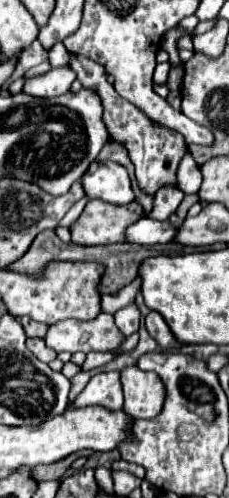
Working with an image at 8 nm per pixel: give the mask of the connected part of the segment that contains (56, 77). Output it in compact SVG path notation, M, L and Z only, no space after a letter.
M58 67L50 69L44 75L26 77L24 79L24 91L32 97L56 97L70 91L72 81L76 79L76 73L70 67Z

